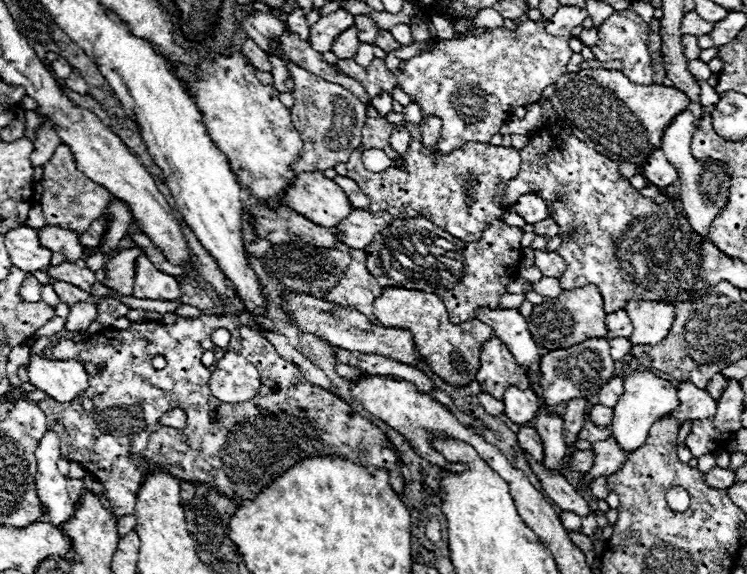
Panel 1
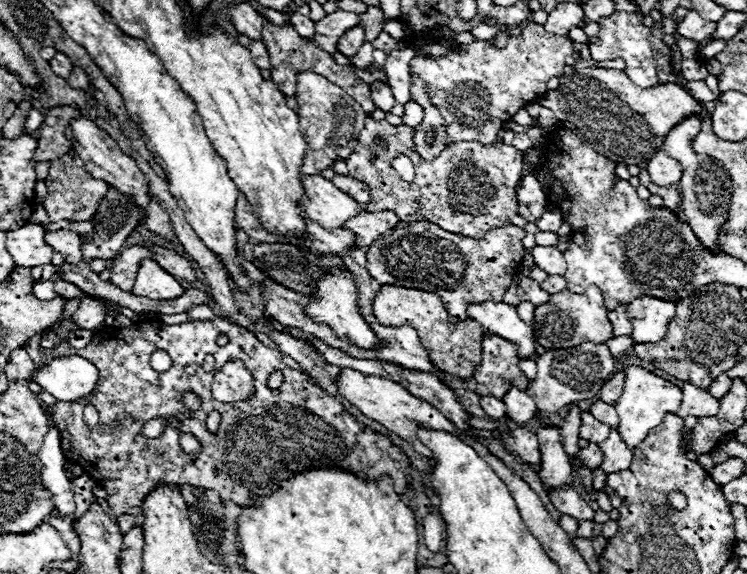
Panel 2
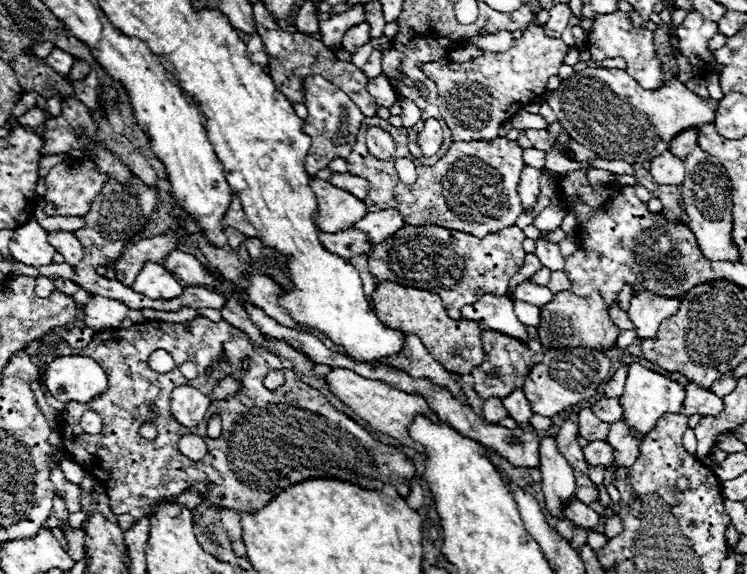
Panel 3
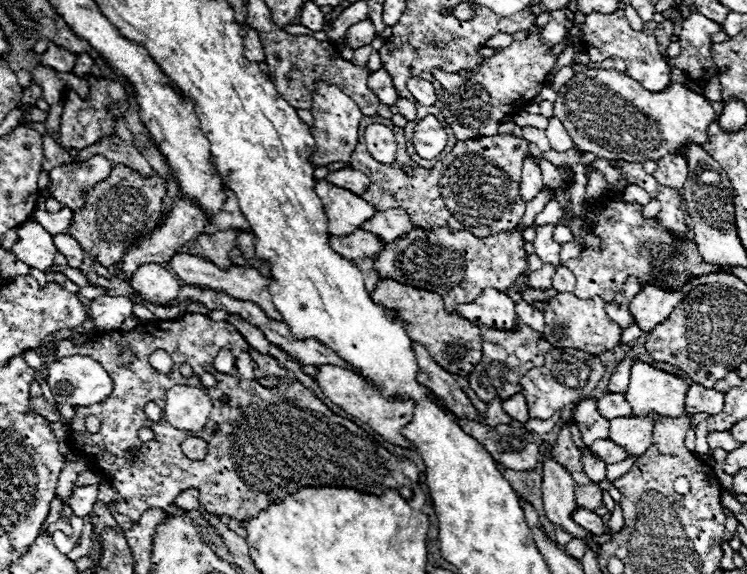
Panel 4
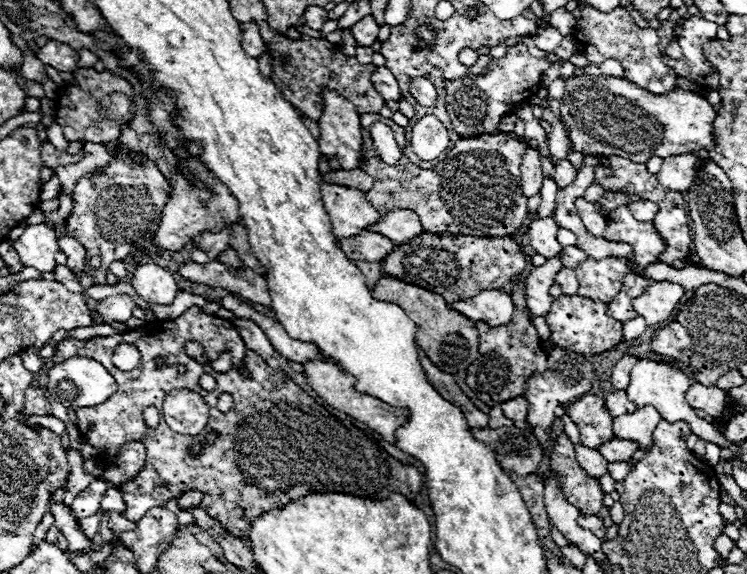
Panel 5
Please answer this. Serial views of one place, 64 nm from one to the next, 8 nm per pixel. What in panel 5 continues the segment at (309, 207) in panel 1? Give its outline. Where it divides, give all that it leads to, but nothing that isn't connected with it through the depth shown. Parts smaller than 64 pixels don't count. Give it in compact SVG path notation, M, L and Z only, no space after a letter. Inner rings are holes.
M322 184L320 188L324 196L324 206L332 220L332 232L336 238L358 236L358 232L368 230L372 224L380 220L376 208L372 208L364 192L338 184Z

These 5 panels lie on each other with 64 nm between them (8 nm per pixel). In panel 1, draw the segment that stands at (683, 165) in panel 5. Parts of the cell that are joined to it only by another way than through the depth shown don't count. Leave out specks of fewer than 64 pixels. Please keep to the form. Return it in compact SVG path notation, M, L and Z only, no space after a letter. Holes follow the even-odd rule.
M662 150L652 152L644 162L646 180L650 180L654 186L668 186L678 180L678 170L674 164L670 164Z

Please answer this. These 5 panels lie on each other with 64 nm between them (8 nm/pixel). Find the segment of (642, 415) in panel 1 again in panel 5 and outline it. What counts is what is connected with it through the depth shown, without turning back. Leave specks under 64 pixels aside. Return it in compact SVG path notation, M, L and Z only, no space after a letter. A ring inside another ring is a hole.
M644 358L644 360L640 360L640 362L632 368L630 386L626 388L626 394L628 394L628 400L632 400L636 406L652 404L658 412L666 412L666 420L672 422L672 424L674 424L676 420L688 420L688 424L690 424L690 428L692 428L692 432L694 432L696 436L700 436L702 440L708 440L708 442L712 442L712 444L716 444L716 446L728 448L730 442L728 442L722 434L718 434L710 422L702 422L702 420L694 414L694 410L688 406L688 402L684 400L684 396L686 396L686 392L688 392L690 386L692 386L690 378L688 378L680 368L674 368L674 366L670 366L668 362L654 362L654 360L650 360L650 358Z

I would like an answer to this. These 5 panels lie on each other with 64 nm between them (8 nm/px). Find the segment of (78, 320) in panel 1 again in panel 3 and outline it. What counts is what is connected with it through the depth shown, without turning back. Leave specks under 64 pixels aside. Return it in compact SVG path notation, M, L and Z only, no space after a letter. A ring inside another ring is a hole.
M92 296L84 304L84 324L92 330L118 328L120 322L128 316L128 306L120 300L104 300L102 296Z

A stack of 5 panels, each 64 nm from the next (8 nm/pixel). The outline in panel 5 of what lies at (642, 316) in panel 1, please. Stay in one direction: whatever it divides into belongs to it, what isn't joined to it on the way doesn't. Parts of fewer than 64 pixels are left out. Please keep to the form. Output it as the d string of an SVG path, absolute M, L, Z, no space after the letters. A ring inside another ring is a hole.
M666 280L652 282L642 296L632 300L632 306L638 312L638 316L644 316L646 324L652 326L664 322L672 314L672 310L676 308L682 296L684 296L684 288L680 284Z

